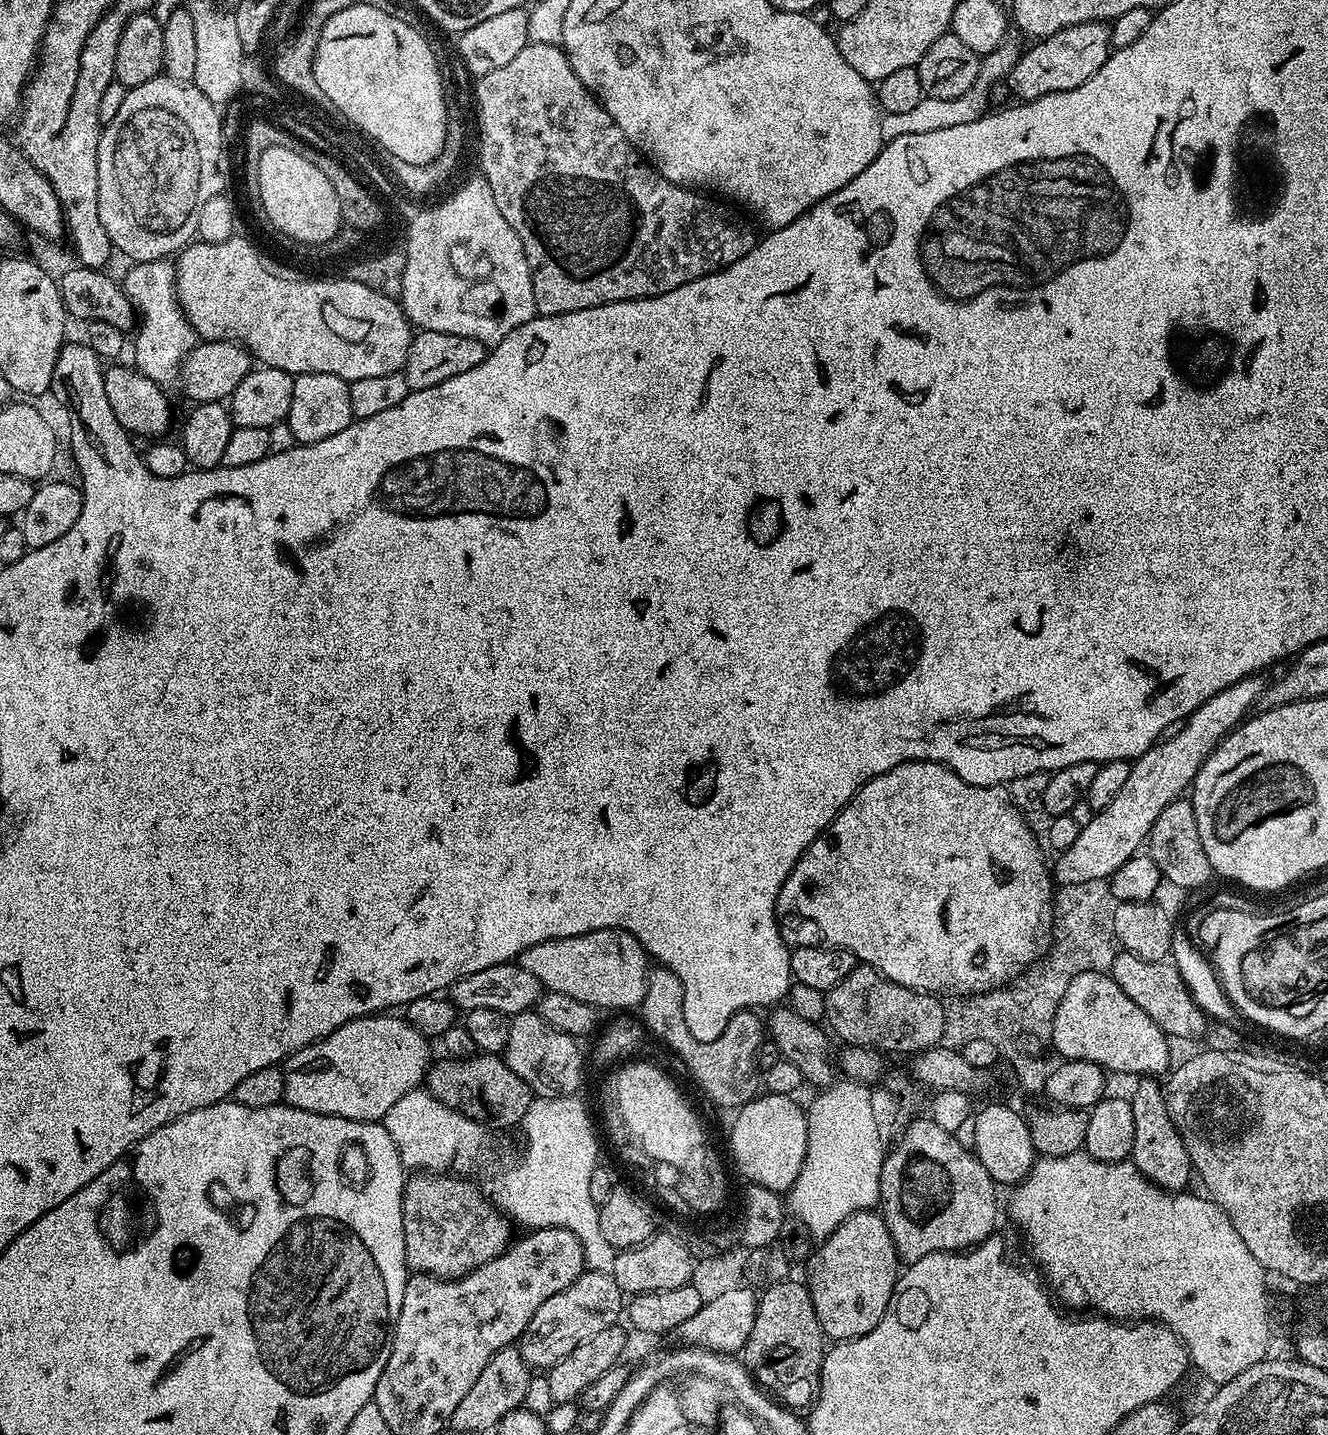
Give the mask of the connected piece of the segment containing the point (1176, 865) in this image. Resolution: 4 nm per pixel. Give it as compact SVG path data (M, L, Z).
M1178 798L1158 814L1152 827L1152 833L1146 841L1147 855L1158 866L1161 877L1176 888L1200 888L1214 873L1206 850L1202 850L1202 838L1198 834L1198 818L1194 818L1194 806L1191 799Z

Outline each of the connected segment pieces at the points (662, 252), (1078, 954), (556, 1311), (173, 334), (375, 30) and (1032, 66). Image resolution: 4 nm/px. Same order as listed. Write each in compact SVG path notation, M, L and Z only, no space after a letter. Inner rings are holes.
M529 42L507 66L498 66L498 70L490 70L490 74L479 77L474 84L474 97L475 119L480 122L479 171L494 194L494 202L498 202L498 210L502 210L502 218L510 222L522 242L522 250L530 266L534 302L539 315L561 316L567 312L577 312L603 304L661 296L686 282L694 282L706 274L738 262L738 258L742 258L745 252L749 252L758 243L758 236L748 228L740 229L739 222L723 208L723 203L711 204L707 195L678 186L660 176L660 173L637 152L636 147L626 138L626 134L618 130L614 118L606 114L606 110L597 102L591 90L582 86L561 45Z
M1108 880L1063 884L1055 891L1054 904L1059 911L1063 910L1059 917L1062 933L1056 956L1052 956L1043 974L1020 992L1020 996L1028 996L1028 1000L1032 1000L1032 1008L1040 1008L1040 1024L1044 1024L1044 1016L1048 1016L1048 1012L1057 1012L1058 1002L1070 980L1079 973L1107 973L1120 951L1114 931L1114 913L1119 901L1114 898ZM1044 996L1048 996L1048 1000L1044 1000Z
M585 1270L576 1281L566 1286L566 1290L554 1294L554 1298L546 1298L546 1302L538 1306L534 1318L530 1318L518 1341L519 1352L529 1369L553 1368L558 1361L566 1358L566 1354L570 1354L570 1350L594 1338L598 1330L606 1330L617 1323L621 1319L625 1300L625 1293L621 1292L618 1282L614 1282L609 1273L591 1270Z
M171 259L133 263L132 269L122 279L122 287L138 313L135 367L161 386L175 385L180 374L180 365L188 351L196 347L198 337L190 326L180 305L176 303L176 269Z
M354 5L348 9L338 10L338 14L331 16L326 22L326 26L322 26L322 34L318 38L316 46L316 56L312 60L314 78L318 82L318 86L330 98L330 101L338 106L338 109L345 115L347 123L352 126L357 124L370 139L377 140L389 152L390 157L404 163L429 164L432 159L438 158L439 152L442 151L447 140L447 102L449 97L446 95L443 78L439 74L439 66L435 62L434 53L428 45L429 37L423 36L424 34L421 29L407 25L393 14L386 14L385 11L375 9L374 6Z
M1091 20L1082 22L1078 26L1066 26L1066 30L1058 30L1058 34L1050 34L1037 39L1036 44L1029 52L1021 51L1018 59L1012 66L1012 71L1006 77L1006 84L1012 87L1012 92L1016 95L1017 101L1037 100L1051 92L1061 92L1062 90L1074 90L1074 86L1082 86L1086 78L1098 74L1102 66L1113 51L1112 47L1112 29L1105 21Z

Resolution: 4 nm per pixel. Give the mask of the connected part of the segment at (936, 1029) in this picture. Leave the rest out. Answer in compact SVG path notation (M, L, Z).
M857 963L854 970L850 970L850 974L846 974L846 978L842 978L842 982L838 982L838 986L831 988L826 993L824 1001L826 1002L826 1010L824 1011L824 1020L827 1027L834 1033L836 1031L835 1039L843 1042L848 1046L855 1046L857 1048L875 1048L881 1054L889 1054L888 1052L908 1052L907 1054L919 1054L925 1052L927 1048L937 1047L944 1038L944 1005L931 992L916 992L913 988L906 986L898 986L898 982L890 982L890 978L886 978L878 970L874 970L869 964Z

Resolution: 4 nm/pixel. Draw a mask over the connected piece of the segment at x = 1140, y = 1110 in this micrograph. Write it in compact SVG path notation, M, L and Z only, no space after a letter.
M1140 1078L1135 1081L1136 1089L1130 1093L1134 1110L1134 1146L1131 1163L1157 1188L1165 1192L1178 1192L1189 1187L1188 1179L1193 1179L1194 1169L1186 1154L1186 1146L1168 1113L1165 1089L1156 1078Z

